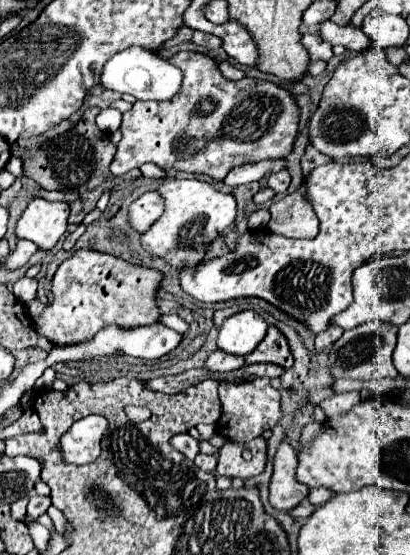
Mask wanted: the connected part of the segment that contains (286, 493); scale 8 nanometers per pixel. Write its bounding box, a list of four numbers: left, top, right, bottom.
[269,441,309,511]

